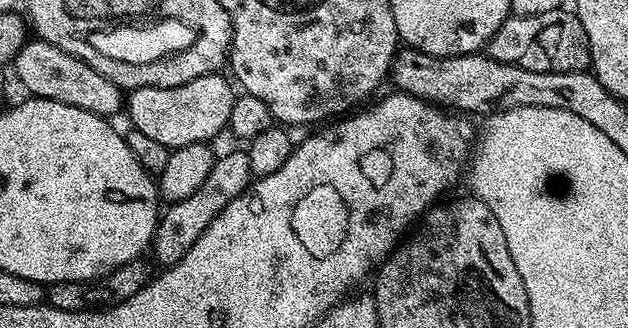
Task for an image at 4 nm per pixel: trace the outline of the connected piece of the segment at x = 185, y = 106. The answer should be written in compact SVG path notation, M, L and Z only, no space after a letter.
M221 72L200 75L200 79L184 83L184 87L140 87L129 90L124 105L125 112L130 112L129 124L143 135L164 143L170 150L188 143L213 142L213 137L229 126L236 96L235 86L222 76Z

